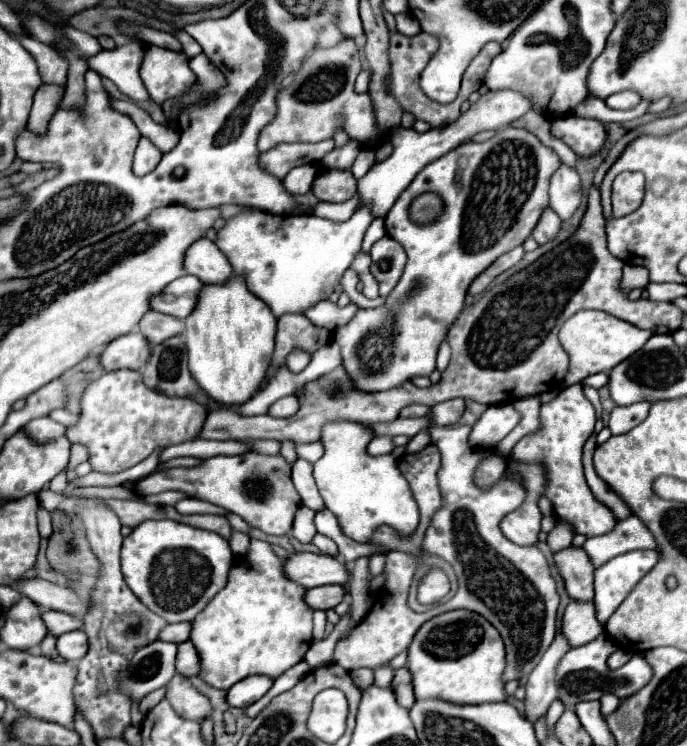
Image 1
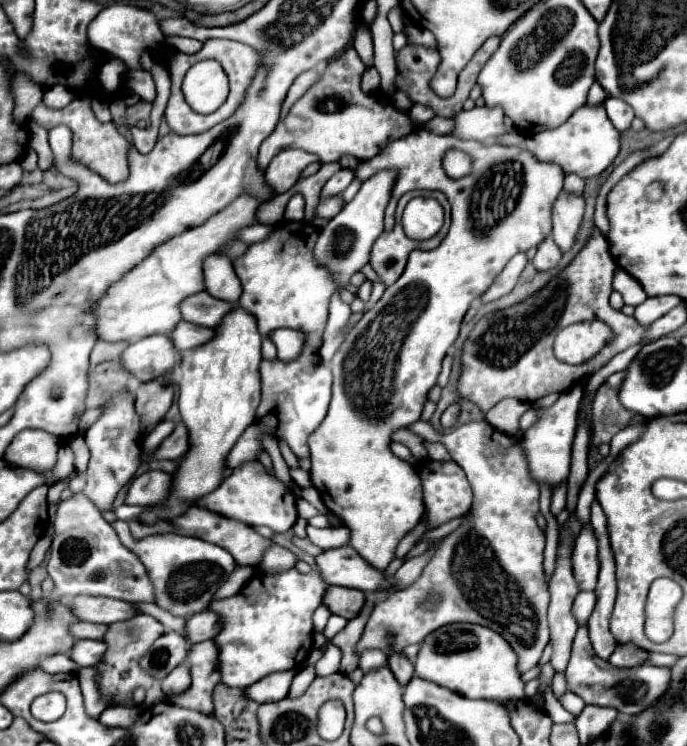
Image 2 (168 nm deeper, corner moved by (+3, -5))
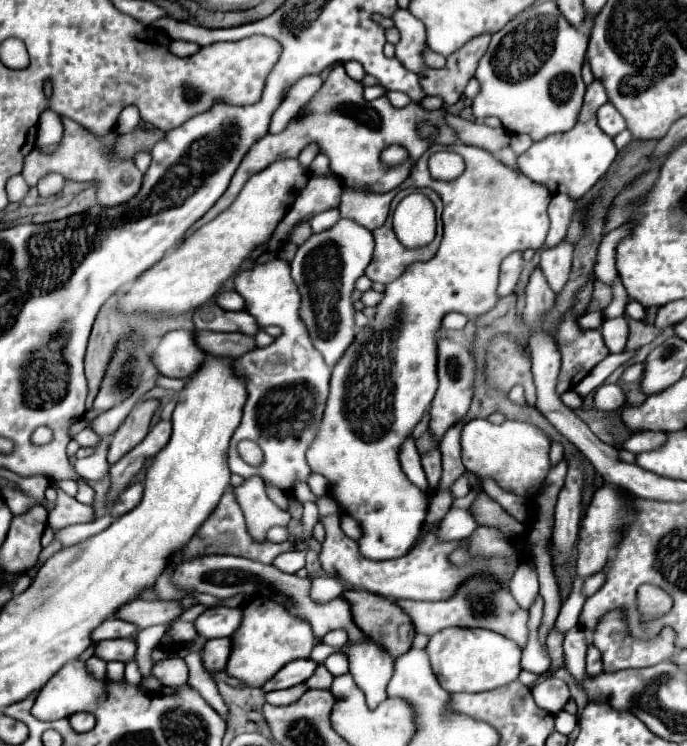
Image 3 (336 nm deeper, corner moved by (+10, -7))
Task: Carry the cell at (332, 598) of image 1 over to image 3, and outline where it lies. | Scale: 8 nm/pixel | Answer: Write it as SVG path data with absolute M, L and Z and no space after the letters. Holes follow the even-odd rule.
M358 589L344 591L344 597L352 603L354 623L362 629L362 633L370 635L370 639L374 639L378 645L386 647L392 657L398 657L398 655L406 653L412 647L412 641L416 637L414 625L412 625L408 613L396 601L390 601L382 595L370 593L370 591L358 591Z

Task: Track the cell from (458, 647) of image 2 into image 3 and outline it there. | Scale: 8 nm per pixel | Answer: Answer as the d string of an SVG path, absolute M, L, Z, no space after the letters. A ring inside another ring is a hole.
M442 629L430 637L426 651L438 683L448 693L490 691L512 683L520 673L520 647L512 639L486 629Z

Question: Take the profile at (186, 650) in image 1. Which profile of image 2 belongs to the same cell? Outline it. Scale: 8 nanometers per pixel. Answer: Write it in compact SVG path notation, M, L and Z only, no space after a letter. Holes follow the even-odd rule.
M213 641L195 643L189 647L189 669L191 669L191 687L179 695L173 695L171 702L181 707L195 709L203 715L213 713L211 693L213 687L219 683L219 669L217 669L217 647Z

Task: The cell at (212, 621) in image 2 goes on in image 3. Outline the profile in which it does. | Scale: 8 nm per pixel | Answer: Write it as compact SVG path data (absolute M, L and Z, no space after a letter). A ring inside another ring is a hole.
M214 607L206 609L196 621L196 629L204 639L230 637L242 623L242 607Z

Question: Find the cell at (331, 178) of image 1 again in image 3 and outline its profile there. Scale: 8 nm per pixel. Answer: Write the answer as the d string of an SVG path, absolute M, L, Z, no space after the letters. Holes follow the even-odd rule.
M300 223L300 225L292 231L290 241L292 241L294 245L298 245L298 247L300 247L300 245L310 237L310 235L312 235L312 229L308 227L308 223Z

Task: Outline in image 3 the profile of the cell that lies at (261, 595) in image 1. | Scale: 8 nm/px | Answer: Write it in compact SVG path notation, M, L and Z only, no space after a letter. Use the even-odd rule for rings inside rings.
M256 595L244 605L244 619L238 631L232 635L232 643L234 647L226 671L232 677L246 681L250 687L262 687L286 663L308 657L320 639L312 635L312 627L306 621L294 619L282 605Z

